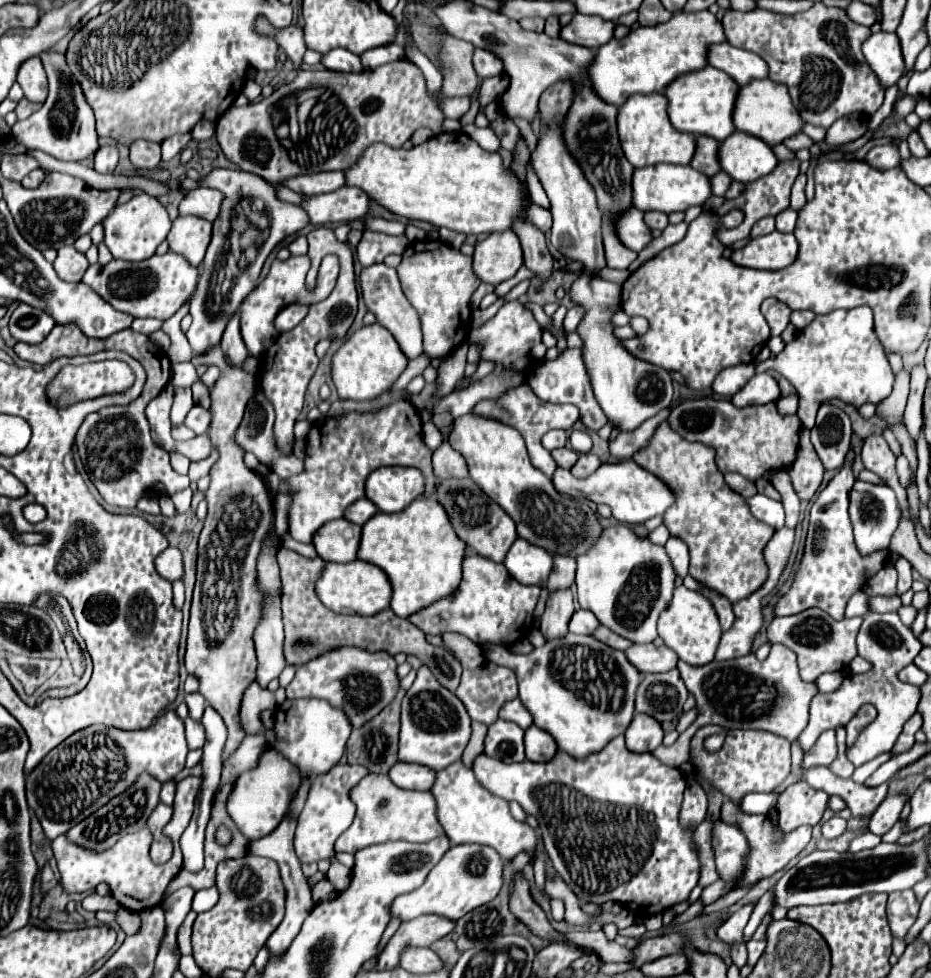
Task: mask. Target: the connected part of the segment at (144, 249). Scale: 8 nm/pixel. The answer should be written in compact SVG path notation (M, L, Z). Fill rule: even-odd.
M138 193L128 203L116 205L112 213L102 221L104 243L110 249L110 253L114 255L114 259L144 261L156 253L156 247L166 239L170 225L172 223L168 219L164 205L146 193Z

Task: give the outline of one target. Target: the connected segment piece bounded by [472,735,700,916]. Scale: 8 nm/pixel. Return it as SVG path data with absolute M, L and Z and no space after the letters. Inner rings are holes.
M624 735L614 737L606 749L584 759L558 751L546 763L534 763L528 759L520 763L504 763L480 753L472 763L472 771L484 789L490 789L490 793L506 801L520 803L528 815L536 817L552 867L578 899L592 903L618 901L637 916L656 915L676 903L688 901L690 891L698 885L700 867L698 847L692 837L694 833L678 821L686 779L678 767L662 765L652 753L638 755L628 751L624 745ZM556 811L566 811L566 821L562 821L562 817L554 821Z

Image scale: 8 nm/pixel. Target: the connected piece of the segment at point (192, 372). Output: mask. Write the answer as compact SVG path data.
M176 363L172 365L172 379L170 383L174 387L192 387L200 377L196 375L196 369L192 363Z

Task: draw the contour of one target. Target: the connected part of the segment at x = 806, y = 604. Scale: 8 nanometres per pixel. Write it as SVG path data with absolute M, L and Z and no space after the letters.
M850 449L840 471L834 475L834 479L826 485L826 489L820 493L820 497L812 505L804 557L802 557L792 589L778 601L774 609L776 615L796 615L810 607L818 607L826 611L830 617L834 617L836 621L840 621L844 619L844 609L846 609L848 599L860 589L862 571L868 569L870 575L874 575L878 569L884 567L884 561L888 559L888 551L878 551L868 557L862 557L854 545L852 525L848 517L848 495L856 481L854 471L852 471L854 457L856 457L854 451Z

